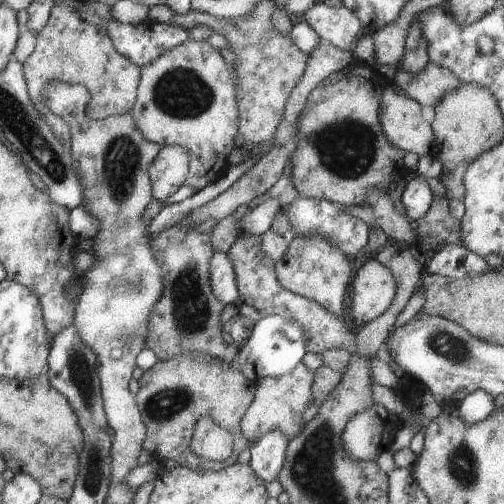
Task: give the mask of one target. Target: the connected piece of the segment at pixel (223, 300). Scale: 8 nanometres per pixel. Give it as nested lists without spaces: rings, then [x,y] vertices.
[[[214,252],[208,262],[212,295],[222,304],[236,304],[238,292],[231,261],[224,252]]]

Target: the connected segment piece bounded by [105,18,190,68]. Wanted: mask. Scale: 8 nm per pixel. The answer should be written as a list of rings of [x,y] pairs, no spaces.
[[[113,18],[105,27],[114,39],[115,48],[139,68],[149,65],[167,50],[189,40],[190,36],[186,28],[149,18],[134,25]]]

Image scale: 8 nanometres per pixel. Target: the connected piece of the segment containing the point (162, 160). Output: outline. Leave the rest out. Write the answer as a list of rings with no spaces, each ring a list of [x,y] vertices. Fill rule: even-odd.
[[[163,145],[149,166],[152,198],[165,199],[182,184],[188,173],[189,156],[186,149],[177,145]]]

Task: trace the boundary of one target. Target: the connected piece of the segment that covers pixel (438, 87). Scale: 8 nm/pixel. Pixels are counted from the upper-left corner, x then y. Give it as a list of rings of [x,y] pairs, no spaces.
[[[428,62],[417,74],[397,66],[392,83],[421,106],[434,107],[442,99],[443,93],[456,89],[461,81],[447,68]]]

